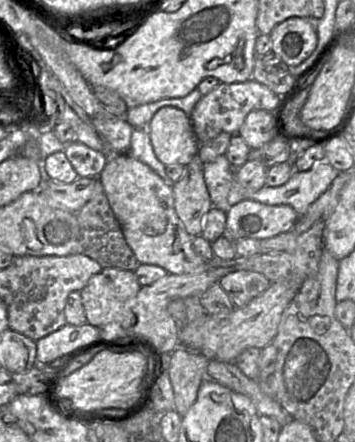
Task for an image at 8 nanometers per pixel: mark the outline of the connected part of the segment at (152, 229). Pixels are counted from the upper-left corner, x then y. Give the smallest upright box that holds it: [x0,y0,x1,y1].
[99,153,207,274]

